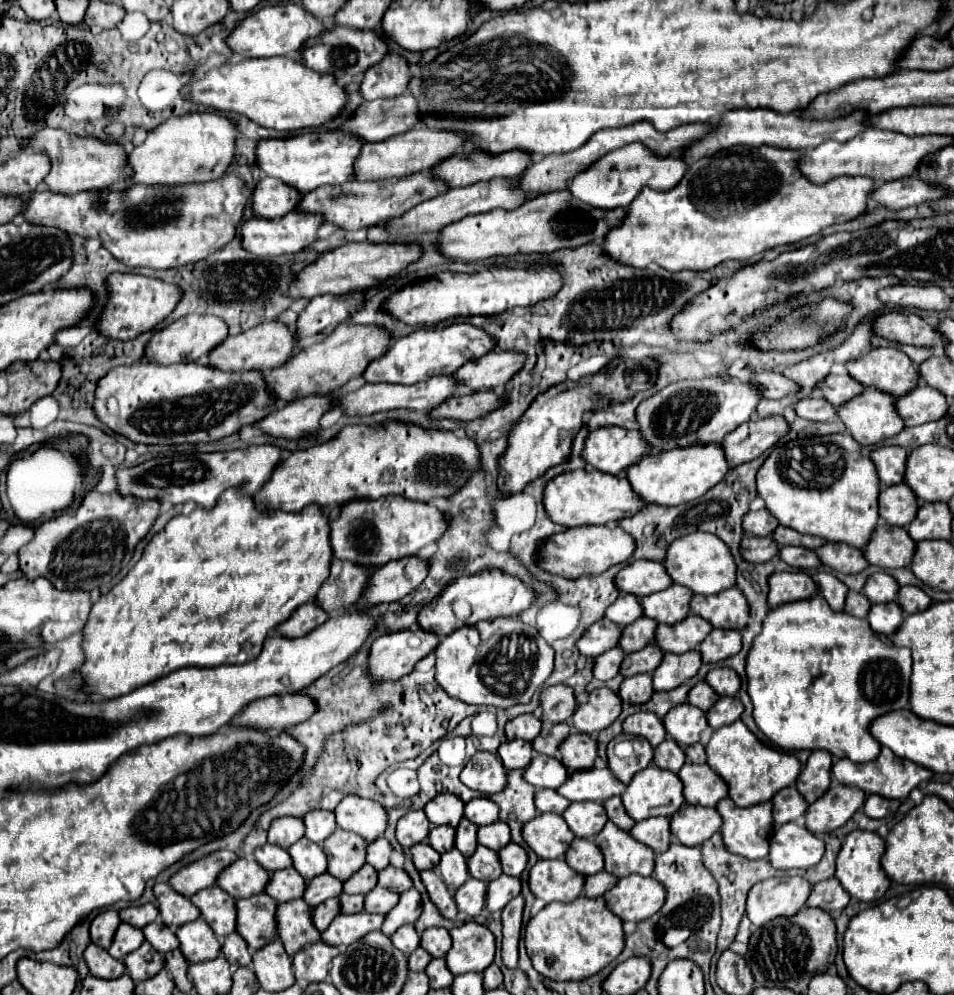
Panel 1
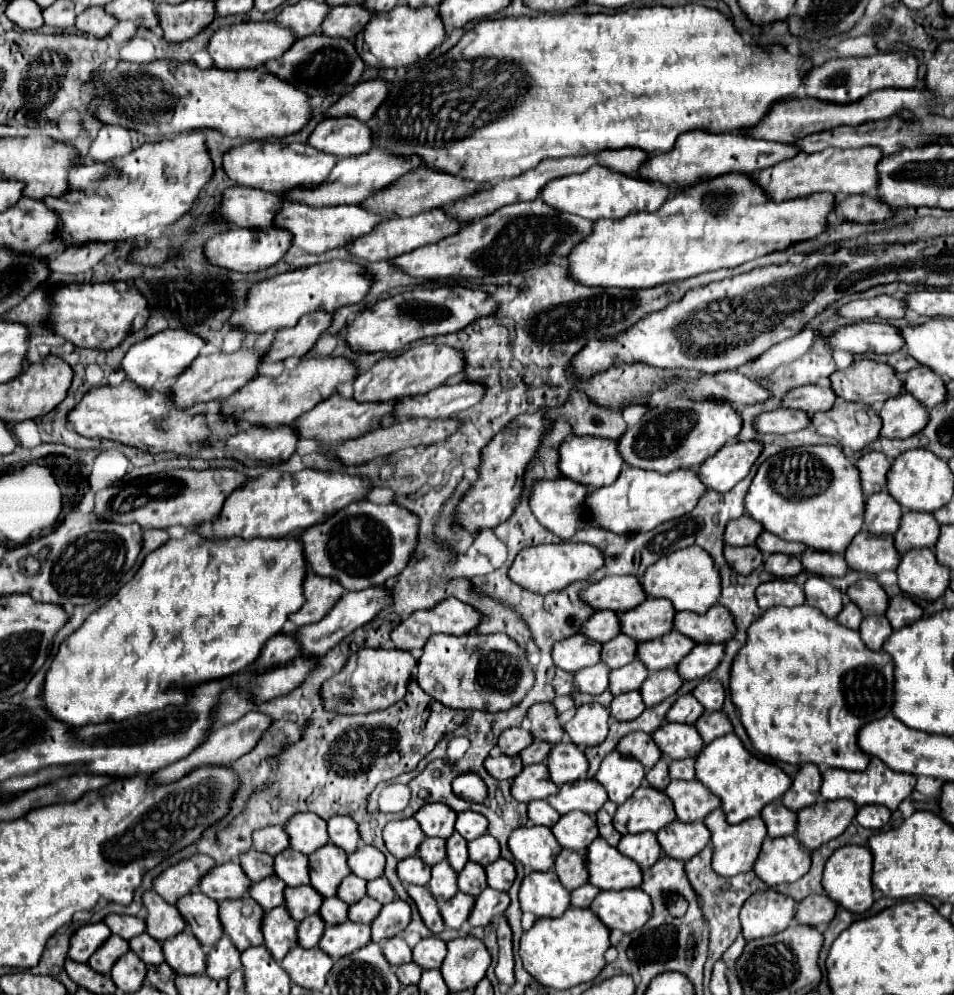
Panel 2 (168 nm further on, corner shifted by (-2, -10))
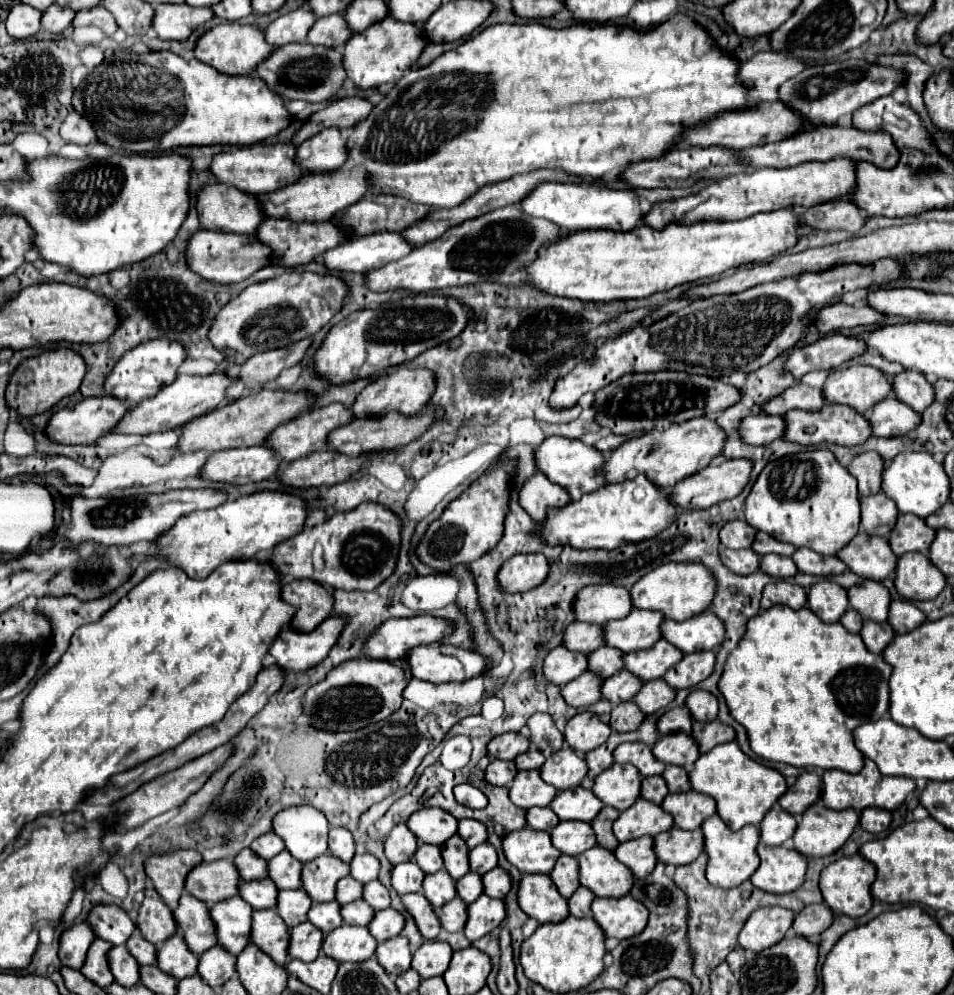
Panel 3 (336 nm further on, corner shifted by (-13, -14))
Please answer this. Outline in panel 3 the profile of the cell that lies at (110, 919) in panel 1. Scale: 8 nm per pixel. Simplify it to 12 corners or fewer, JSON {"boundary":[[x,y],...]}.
{"boundary":[[80,923],[60,939],[62,963],[82,969],[94,929]]}

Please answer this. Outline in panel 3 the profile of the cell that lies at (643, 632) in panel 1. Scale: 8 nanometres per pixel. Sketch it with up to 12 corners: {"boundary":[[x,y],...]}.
{"boundary":[[598,647],[588,669],[602,677],[622,671],[622,651]]}

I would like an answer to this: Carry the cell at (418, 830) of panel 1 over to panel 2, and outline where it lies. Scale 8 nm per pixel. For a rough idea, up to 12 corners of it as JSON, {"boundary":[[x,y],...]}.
{"boundary":[[411,817],[383,827],[385,847],[397,859],[415,855],[423,837]]}

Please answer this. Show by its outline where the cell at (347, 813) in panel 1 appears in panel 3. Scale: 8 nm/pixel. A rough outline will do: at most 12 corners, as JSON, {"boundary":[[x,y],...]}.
{"boundary":[[332,827],[332,855],[350,863],[356,841],[346,827]]}

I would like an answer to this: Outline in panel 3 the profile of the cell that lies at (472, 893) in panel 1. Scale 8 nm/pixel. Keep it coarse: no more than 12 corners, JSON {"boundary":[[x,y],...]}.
{"boundary":[[454,897],[440,911],[446,931],[466,927],[466,903]]}

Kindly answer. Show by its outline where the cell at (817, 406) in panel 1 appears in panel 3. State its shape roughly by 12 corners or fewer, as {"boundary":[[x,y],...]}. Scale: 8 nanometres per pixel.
{"boundary":[[762,413],[746,417],[742,439],[768,445],[782,439],[786,419]]}

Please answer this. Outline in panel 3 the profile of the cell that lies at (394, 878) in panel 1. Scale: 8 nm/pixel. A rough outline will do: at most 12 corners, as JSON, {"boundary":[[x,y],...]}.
{"boundary":[[376,879],[364,885],[364,901],[390,907],[390,891]]}

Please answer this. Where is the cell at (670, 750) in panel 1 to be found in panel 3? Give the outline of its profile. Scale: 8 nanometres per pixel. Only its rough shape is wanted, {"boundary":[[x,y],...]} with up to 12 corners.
{"boundary":[[660,775],[642,781],[642,797],[660,805],[668,793]]}

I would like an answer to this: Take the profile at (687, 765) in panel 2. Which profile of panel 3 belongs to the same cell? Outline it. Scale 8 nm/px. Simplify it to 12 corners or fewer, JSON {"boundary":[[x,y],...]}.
{"boundary":[[668,765],[662,777],[670,793],[690,791],[684,767]]}

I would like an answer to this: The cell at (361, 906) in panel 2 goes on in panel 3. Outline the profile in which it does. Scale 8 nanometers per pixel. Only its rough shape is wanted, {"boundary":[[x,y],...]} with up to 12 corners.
{"boundary":[[364,899],[342,907],[348,925],[366,925],[376,911]]}

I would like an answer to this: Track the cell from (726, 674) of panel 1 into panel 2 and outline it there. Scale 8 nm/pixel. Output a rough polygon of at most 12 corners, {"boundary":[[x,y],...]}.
{"boundary":[[703,679],[691,693],[705,711],[719,711],[725,691],[715,679]]}

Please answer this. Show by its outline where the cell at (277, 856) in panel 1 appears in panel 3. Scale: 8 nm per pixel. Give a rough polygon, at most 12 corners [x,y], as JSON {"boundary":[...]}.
{"boundary":[[244,849],[234,859],[246,881],[266,877],[266,861]]}

